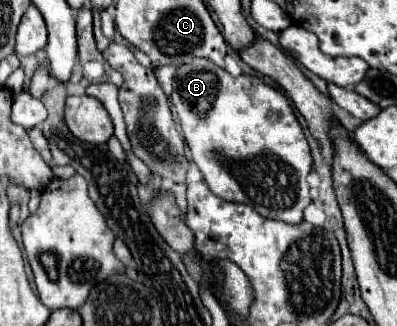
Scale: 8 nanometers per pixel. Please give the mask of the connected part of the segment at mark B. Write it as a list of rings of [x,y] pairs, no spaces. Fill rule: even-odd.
[[[194,58],[194,62],[176,68],[172,102],[182,120],[182,130],[192,150],[192,160],[204,174],[204,180],[214,194],[230,202],[248,204],[264,218],[274,218],[288,224],[302,222],[302,212],[312,202],[310,184],[306,180],[312,172],[312,156],[302,126],[298,124],[282,92],[258,76],[234,78],[224,68],[214,66],[208,58]]]

